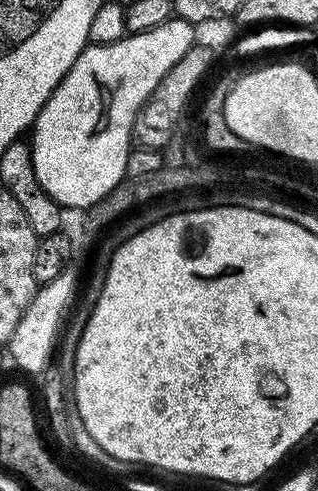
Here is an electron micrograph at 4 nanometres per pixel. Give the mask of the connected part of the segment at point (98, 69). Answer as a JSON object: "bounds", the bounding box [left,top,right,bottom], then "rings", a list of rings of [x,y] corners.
{"bounds":[31,17,195,209],"rings":[[[176,17],[168,19],[159,29],[147,29],[147,33],[126,34],[114,43],[95,43],[85,46],[79,57],[67,69],[63,81],[51,93],[51,97],[37,114],[31,128],[33,168],[42,187],[62,209],[81,207],[88,209],[98,203],[111,189],[115,189],[126,178],[125,166],[131,150],[133,122],[141,106],[170,71],[195,46],[194,24]]]}

